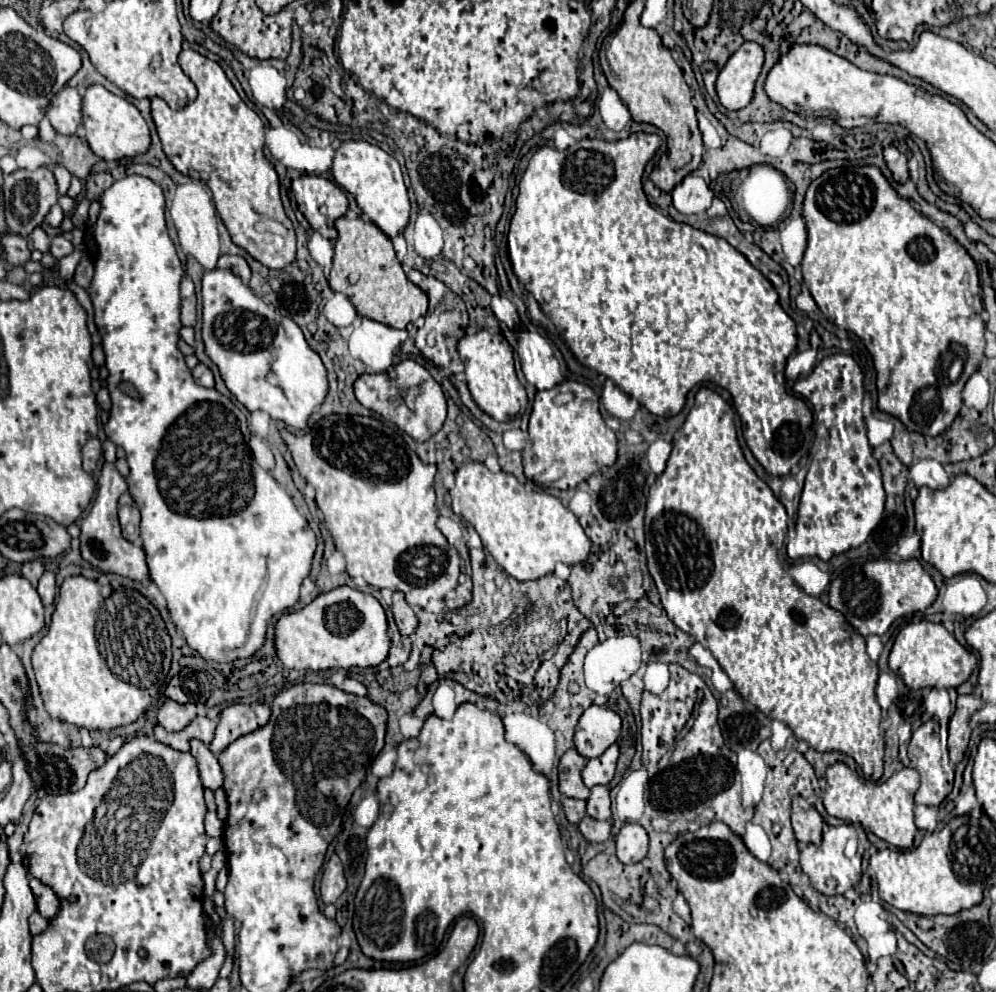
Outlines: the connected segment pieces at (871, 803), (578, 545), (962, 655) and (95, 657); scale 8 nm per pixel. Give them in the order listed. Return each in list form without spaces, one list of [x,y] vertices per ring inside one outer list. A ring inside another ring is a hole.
[[[836,762],[828,766],[825,773],[828,784],[824,792],[824,808],[830,816],[846,822],[860,822],[864,828],[874,832],[878,838],[890,842],[896,848],[912,848],[916,824],[914,824],[914,794],[920,784],[920,776],[914,768],[903,768],[895,772],[884,783],[866,782],[846,764]],[[840,788],[840,792],[838,792]],[[862,804],[868,804],[862,808]]]
[[[466,462],[456,472],[450,498],[454,514],[474,526],[484,548],[498,566],[516,580],[538,580],[554,572],[556,562],[572,566],[588,558],[590,540],[578,518],[556,496],[529,490],[512,474],[494,474],[482,462]]]
[[[928,620],[904,626],[890,650],[890,668],[908,688],[956,688],[968,680],[976,666],[976,658],[956,642],[956,638],[942,626]]]
[[[68,576],[44,638],[32,652],[32,666],[46,710],[52,718],[88,730],[112,730],[138,720],[144,708],[160,694],[170,670],[170,636],[160,612],[136,588],[106,588],[84,576]]]

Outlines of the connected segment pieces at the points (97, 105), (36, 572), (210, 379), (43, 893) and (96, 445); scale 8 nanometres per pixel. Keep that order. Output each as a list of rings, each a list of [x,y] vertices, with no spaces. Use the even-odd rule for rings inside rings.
[[[90,86],[82,98],[82,120],[92,152],[102,160],[122,160],[144,154],[150,148],[150,130],[138,108],[124,96],[116,96],[102,86]]]
[[[32,560],[32,562],[26,562],[26,564],[22,566],[22,576],[28,578],[32,586],[38,584],[42,572],[44,572],[44,564],[42,564],[42,560]]]
[[[198,364],[198,366],[192,370],[192,376],[194,376],[194,380],[196,380],[200,386],[204,386],[204,388],[214,388],[214,376],[212,376],[212,372],[210,372],[204,364]]]
[[[30,878],[30,888],[36,896],[36,904],[38,904],[38,912],[52,920],[56,914],[58,914],[58,908],[60,908],[60,900],[56,896],[56,892],[48,886],[48,884],[42,884],[38,878]]]
[[[92,438],[82,448],[82,466],[86,472],[96,474],[100,464],[102,464],[102,446],[98,438]]]

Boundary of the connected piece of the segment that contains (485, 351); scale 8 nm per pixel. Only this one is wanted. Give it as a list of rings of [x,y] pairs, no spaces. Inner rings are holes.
[[[480,330],[476,334],[464,336],[458,342],[458,352],[466,366],[468,390],[472,394],[474,402],[480,406],[480,410],[484,410],[488,416],[492,416],[494,420],[500,420],[500,422],[510,420],[526,410],[528,398],[526,398],[524,386],[520,384],[518,376],[516,376],[516,370],[514,370],[514,358],[512,358],[514,350],[500,332],[490,334],[488,330]]]

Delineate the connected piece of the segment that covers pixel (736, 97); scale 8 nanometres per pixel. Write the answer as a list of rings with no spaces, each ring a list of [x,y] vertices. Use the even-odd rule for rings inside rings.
[[[746,42],[730,56],[716,80],[720,104],[726,110],[744,108],[754,92],[754,82],[764,62],[764,50],[756,42]]]

